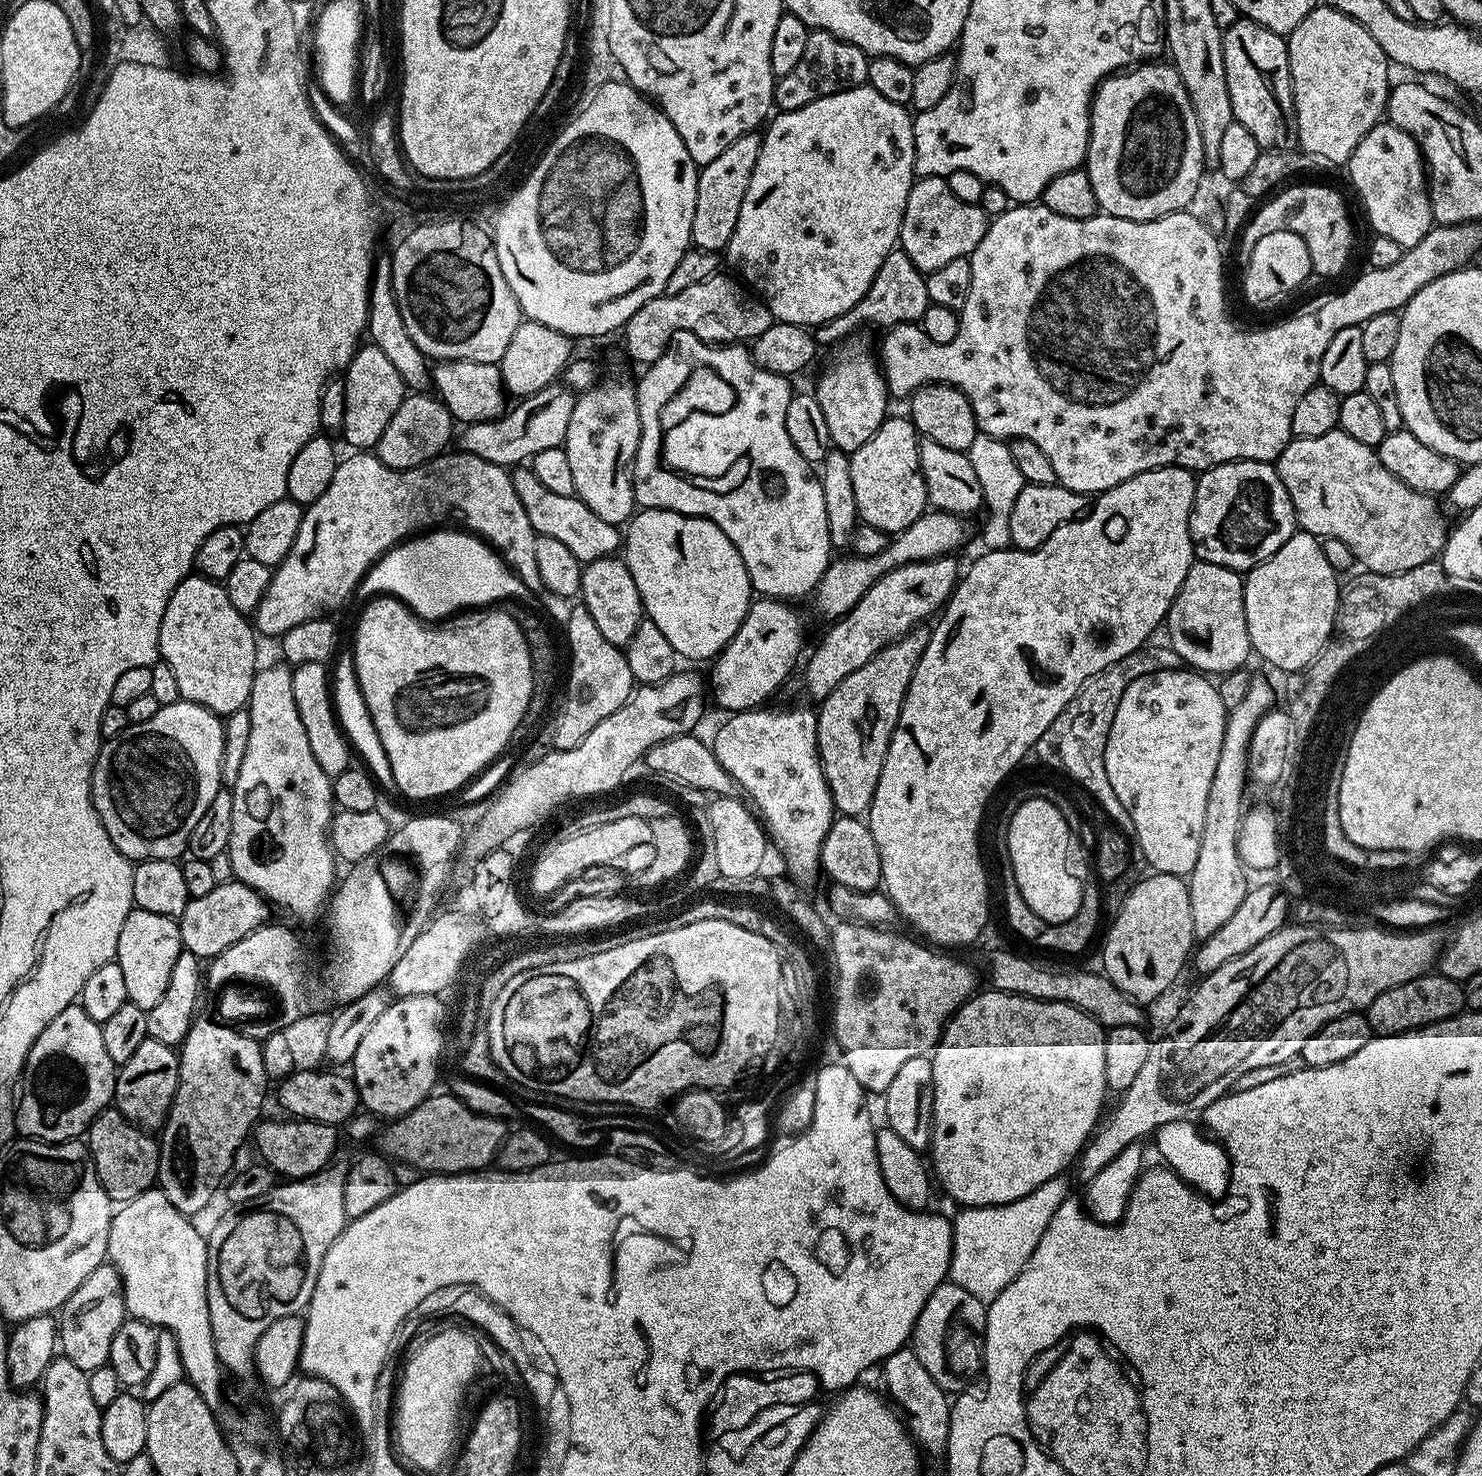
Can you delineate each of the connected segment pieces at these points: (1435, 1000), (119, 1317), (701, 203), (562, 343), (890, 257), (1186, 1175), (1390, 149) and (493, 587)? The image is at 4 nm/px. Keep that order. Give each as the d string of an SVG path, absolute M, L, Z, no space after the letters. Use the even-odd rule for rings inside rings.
M1425 974L1378 994L1378 998L1370 1002L1366 1015L1375 1035L1400 1036L1403 1032L1427 1028L1430 1024L1442 1024L1464 1011L1464 990L1461 981L1451 980L1439 974Z
M110 1262L99 1264L94 1274L90 1274L90 1278L86 1278L86 1282L82 1282L82 1286L78 1286L59 1309L58 1344L63 1356L86 1373L105 1367L114 1334L118 1334L125 1319L124 1287L118 1270Z
M759 131L742 134L742 138L734 138L734 142L730 142L730 146L726 146L726 150L722 150L722 154L714 158L714 162L705 164L699 169L692 223L692 244L695 247L717 254L727 249L730 238L734 234L734 226L738 226L738 210L742 210L742 198L746 198L746 186L750 186L750 174L754 174L754 162L758 162L761 139Z
M527 318L521 319L518 330L514 330L514 338L510 338L510 346L506 346L506 354L500 359L500 377L504 380L504 387L513 397L523 398L533 396L538 390L542 390L547 384L557 383L558 377L563 373L569 360L573 359L573 341L566 334L554 330L550 326L542 326L542 322L534 322Z
M897 246L890 254L886 254L870 290L866 290L864 297L851 310L846 314L838 314L838 318L830 322L815 325L817 345L839 345L847 341L851 337L848 335L863 324L873 324L874 327L880 328L879 330L893 328L895 324L916 324L926 314L928 306L925 273L920 272L918 266L914 266L914 262L910 262L908 255Z
M1185 1118L1167 1123L1166 1126L1156 1130L1154 1141L1156 1140L1156 1146L1164 1158L1163 1163L1172 1169L1180 1180L1183 1180L1193 1191L1199 1192L1200 1195L1207 1197L1213 1202L1218 1202L1225 1198L1228 1193L1231 1180L1231 1161L1223 1145L1219 1141L1208 1137L1198 1126L1197 1129L1192 1122L1191 1119Z
M1381 122L1373 126L1366 134L1366 138L1358 142L1354 154L1348 160L1346 171L1352 179L1353 186L1356 187L1357 194L1360 195L1361 202L1364 203L1364 212L1372 223L1371 231L1375 235L1394 238L1394 242L1398 242L1401 248L1406 249L1422 242L1425 234L1433 228L1434 221L1432 207L1428 201L1424 157L1420 155L1420 148L1414 142L1414 138L1398 126L1390 122Z
M462 530L422 537L405 541L384 553L357 584L355 597L364 602L391 595L403 601L421 619L430 622L442 620L459 610L512 597L527 608L539 609L541 597L530 592L503 557L483 539Z

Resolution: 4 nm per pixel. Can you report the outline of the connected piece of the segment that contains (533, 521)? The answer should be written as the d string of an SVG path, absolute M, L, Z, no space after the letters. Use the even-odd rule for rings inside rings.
M520 466L511 473L514 490L518 490L518 499L526 510L526 518L530 518L530 526L534 526L537 536L554 538L563 542L574 558L580 560L581 565L594 562L603 556L616 556L622 548L622 532L617 525L598 518L589 506L583 503L577 495L553 494L538 482L531 467Z

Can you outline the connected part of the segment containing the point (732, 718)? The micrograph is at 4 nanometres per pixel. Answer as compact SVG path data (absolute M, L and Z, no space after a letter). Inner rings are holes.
M772 707L749 708L746 712L729 715L728 721L717 730L716 737L710 740L710 747L722 769L726 770L739 791L750 801L763 823L771 847L780 851L784 868L792 875L789 876L791 883L805 886L814 883L816 875L821 875L822 842L826 842L826 834L838 813L820 765L820 751L816 745L816 712L808 708Z

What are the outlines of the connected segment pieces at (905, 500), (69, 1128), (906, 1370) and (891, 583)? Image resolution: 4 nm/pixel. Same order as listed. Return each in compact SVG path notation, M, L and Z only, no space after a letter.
M889 415L882 426L874 430L874 438L870 438L870 442L862 442L850 457L854 497L857 498L859 519L863 523L895 534L906 530L906 526L924 515L929 507L928 491L920 469L918 433L911 419Z
M73 1002L38 1034L34 1046L24 1063L24 1071L18 1081L18 1095L14 1100L14 1128L21 1137L44 1140L48 1144L63 1144L65 1140L76 1140L87 1133L92 1119L113 1103L116 1094L118 1066L106 1054L102 1042L102 1025L94 1022L90 1014Z
M905 1346L887 1356L882 1361L883 1368L885 1388L883 1391L890 1397L891 1403L902 1413L906 1427L912 1434L912 1439L925 1453L943 1453L948 1447L950 1414L952 1413L952 1404L944 1397L947 1396L945 1389L941 1388L938 1382L934 1382L930 1370L926 1370L926 1366L922 1366L922 1362L918 1362L918 1354L912 1351L911 1347Z
M955 555L937 556L934 560L923 560L913 564L903 564L893 572L887 572L866 594L862 594L849 607L845 616L839 617L836 624L820 640L816 653L804 668L804 688L816 702L826 697L854 670L866 666L894 640L900 640L913 628L921 627L927 616L935 617L948 603L958 583Z

